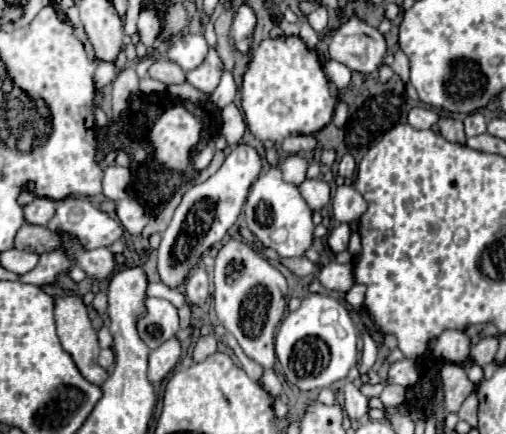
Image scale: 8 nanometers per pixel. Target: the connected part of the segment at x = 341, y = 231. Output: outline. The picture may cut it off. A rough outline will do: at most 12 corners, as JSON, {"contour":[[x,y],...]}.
{"contour":[[336,225],[328,237],[332,253],[348,247],[350,227]]}

